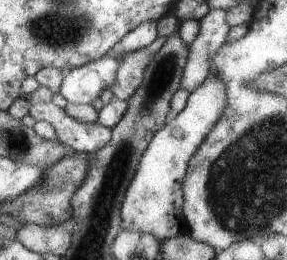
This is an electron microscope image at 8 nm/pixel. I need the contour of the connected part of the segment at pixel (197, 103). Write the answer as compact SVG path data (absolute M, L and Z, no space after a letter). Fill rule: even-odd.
M208 73L206 79L188 94L184 109L154 133L138 161L136 173L128 183L124 199L120 203L121 230L148 233L158 241L184 232L182 183L188 161L202 143L202 139L208 135L210 127L222 115L222 109L226 105L224 93L226 87L222 81L215 77L214 73Z

